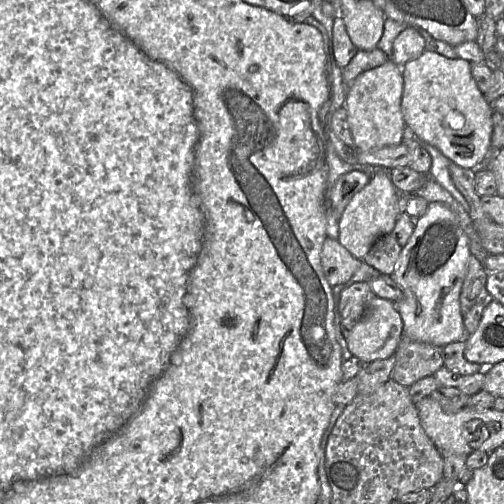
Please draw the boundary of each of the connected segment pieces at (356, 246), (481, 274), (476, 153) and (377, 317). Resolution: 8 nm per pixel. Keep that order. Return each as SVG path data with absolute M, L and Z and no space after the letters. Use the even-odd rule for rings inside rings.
M378 169L370 182L357 192L338 220L339 243L355 258L363 261L373 244L382 236L391 234L398 217L398 191L393 186L387 169Z
M470 255L467 264L467 272L464 277L460 292L461 316L467 315L468 311L476 304L487 303L490 299L486 288L488 272L474 255Z
M425 50L420 57L401 67L403 93L401 111L407 127L410 127L421 143L436 147L450 162L462 168L473 168L483 161L491 150L493 133L493 110L478 89L471 71L470 62L462 59L450 59L433 51Z
M374 296L368 303L364 314L354 327L344 332L347 347L352 356L366 363L394 356L402 336L403 322L397 310L397 305L378 296Z

